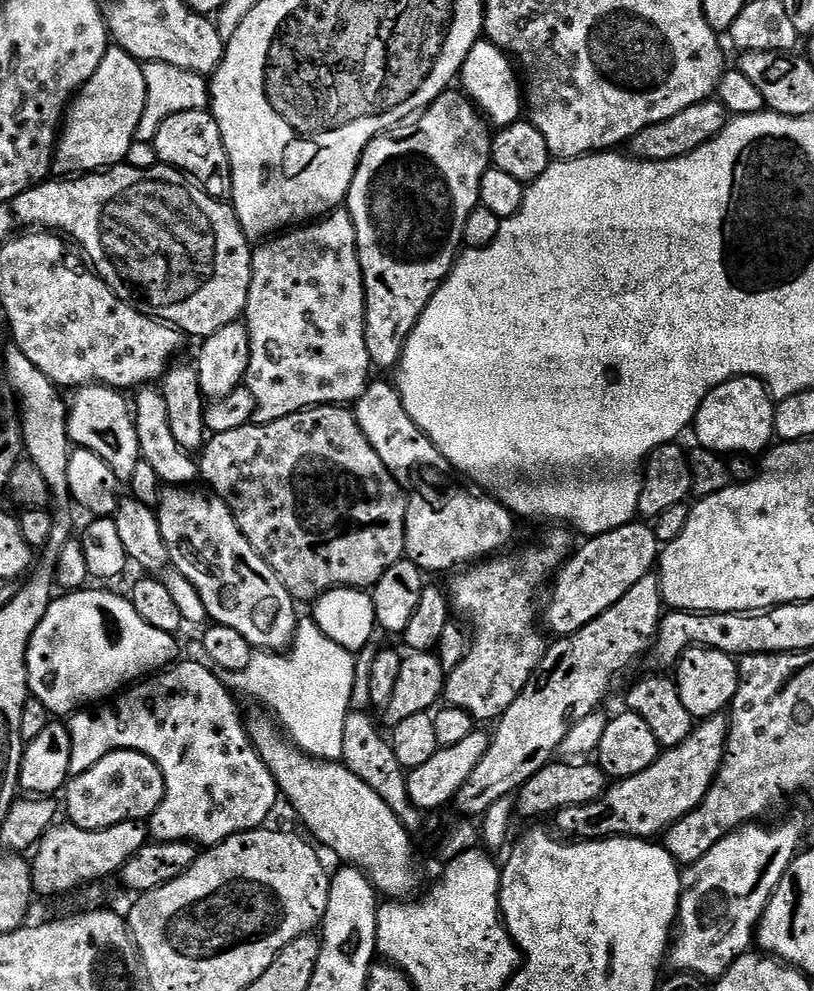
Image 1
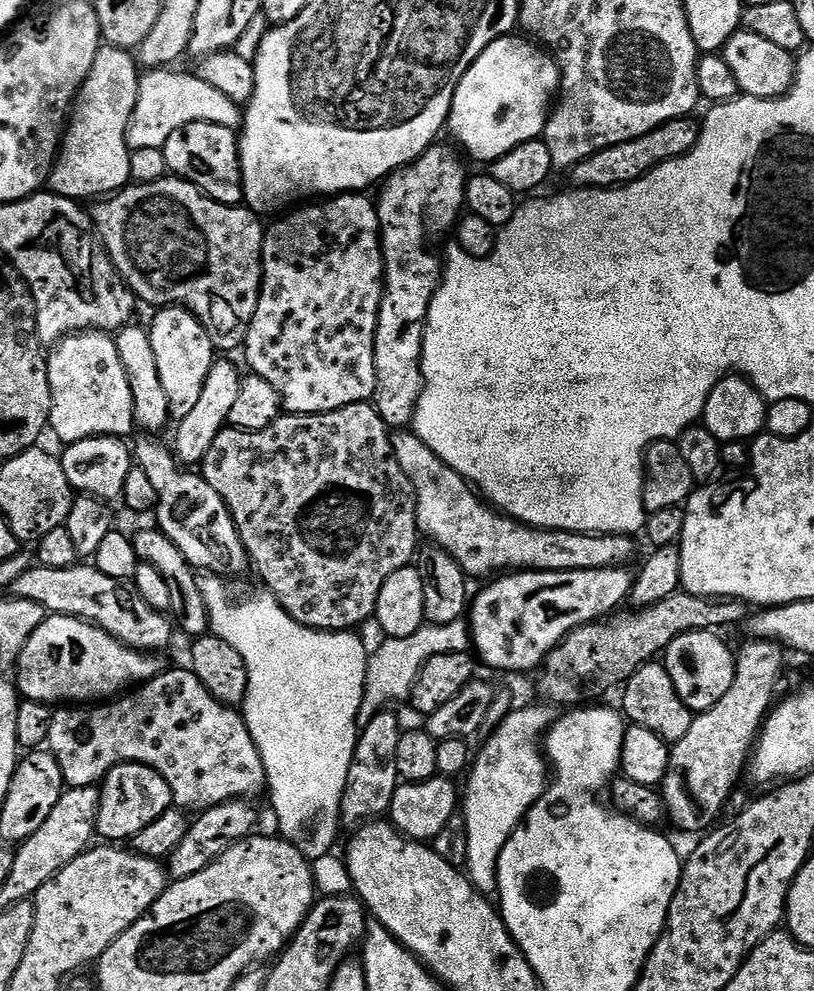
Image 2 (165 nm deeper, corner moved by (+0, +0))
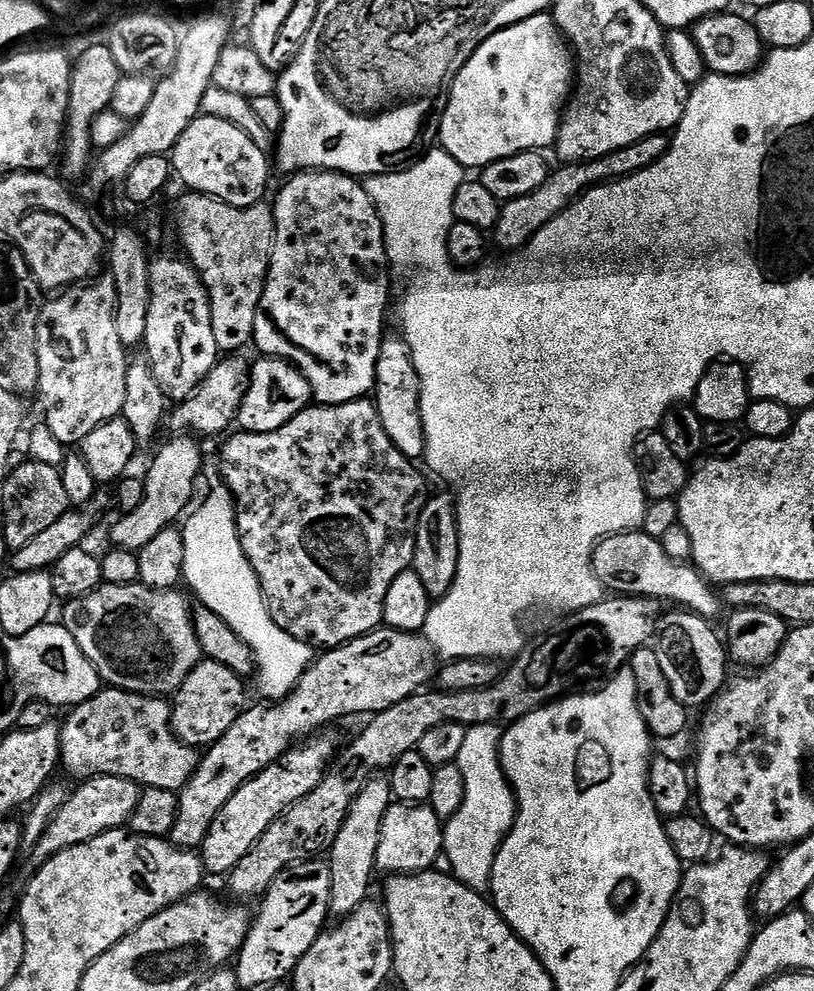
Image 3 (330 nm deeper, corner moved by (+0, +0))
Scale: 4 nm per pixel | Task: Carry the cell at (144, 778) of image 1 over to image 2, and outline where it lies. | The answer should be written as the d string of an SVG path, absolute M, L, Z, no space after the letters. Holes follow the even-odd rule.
M116 764L103 773L99 781L100 801L96 819L96 836L104 842L128 842L167 808L173 807L172 791L162 774L145 764Z

